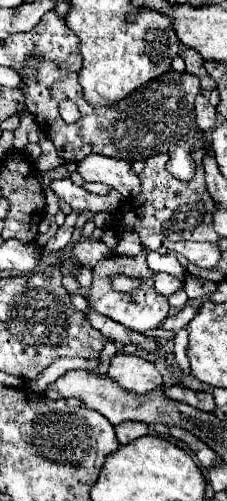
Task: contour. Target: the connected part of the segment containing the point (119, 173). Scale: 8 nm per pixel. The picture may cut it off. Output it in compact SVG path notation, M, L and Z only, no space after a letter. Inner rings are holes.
M90 154L78 162L78 172L86 182L102 182L116 188L124 198L140 192L140 180L124 160Z

